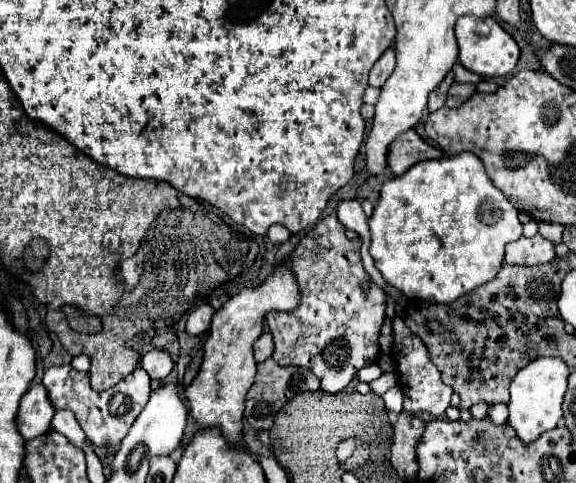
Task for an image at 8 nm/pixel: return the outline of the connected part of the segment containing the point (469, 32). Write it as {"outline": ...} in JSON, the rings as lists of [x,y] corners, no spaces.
{"outline":[[[461,16],[455,24],[455,36],[459,42],[459,62],[479,74],[479,76],[507,76],[513,72],[517,58],[519,58],[519,46],[517,42],[511,38],[511,34],[507,34],[501,24],[487,16],[487,18],[477,18],[477,16]]]}

